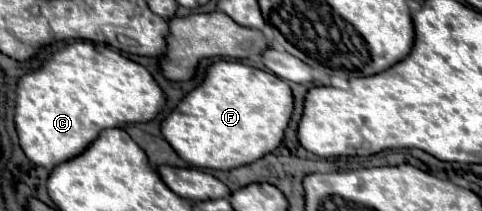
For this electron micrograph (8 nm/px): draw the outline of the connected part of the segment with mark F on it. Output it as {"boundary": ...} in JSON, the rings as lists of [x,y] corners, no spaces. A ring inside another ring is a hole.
{"boundary":[[[219,61],[207,69],[205,81],[163,121],[161,131],[187,163],[201,169],[231,171],[279,149],[293,115],[293,93],[277,75],[235,61]]]}

